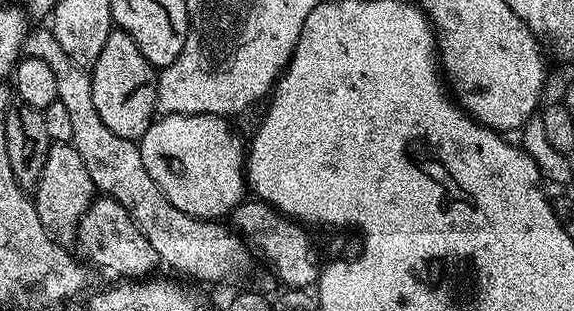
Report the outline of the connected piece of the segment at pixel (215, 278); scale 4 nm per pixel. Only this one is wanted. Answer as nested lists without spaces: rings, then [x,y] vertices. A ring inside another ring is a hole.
[[[30,30],[25,37],[23,51],[30,59],[47,61],[48,67],[55,72],[55,82],[59,85],[57,97],[63,101],[63,105],[67,105],[67,109],[71,109],[72,145],[79,153],[79,157],[83,157],[83,165],[87,165],[87,173],[91,173],[94,188],[102,196],[119,201],[119,205],[123,205],[123,209],[127,209],[131,221],[135,221],[139,233],[143,233],[143,237],[147,237],[147,242],[151,245],[151,249],[155,249],[157,258],[162,264],[166,263],[167,266],[174,267],[181,275],[190,275],[193,279],[203,279],[207,283],[217,283],[220,279],[237,279],[240,275],[248,273],[251,248],[237,234],[236,230],[230,229],[228,226],[225,228],[224,222],[196,219],[183,213],[183,209],[175,209],[175,205],[171,205],[169,198],[161,192],[159,185],[151,177],[151,173],[147,173],[147,169],[143,165],[140,146],[132,139],[115,137],[115,133],[111,133],[111,129],[107,129],[107,125],[103,125],[99,113],[95,113],[95,97],[91,97],[93,81],[90,72],[84,67],[75,65],[75,61],[71,61],[71,57],[67,57],[67,53],[63,53],[63,45],[59,45],[59,41],[55,41],[52,30]]]

